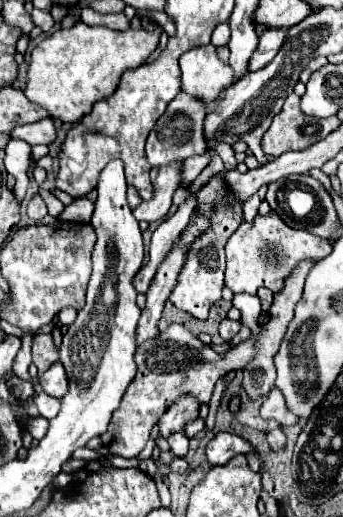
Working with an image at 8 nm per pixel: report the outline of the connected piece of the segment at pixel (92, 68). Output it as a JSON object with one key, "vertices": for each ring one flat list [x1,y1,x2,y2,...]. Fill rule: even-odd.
{"vertices":[[76,22,66,30,56,30,34,46,24,94,30,102,48,110,50,118,76,124,98,100,114,94,124,70,144,64,144,60,158,46,158,36,160,30,146,32,140,28,116,32,110,28,90,28,84,22]]}

